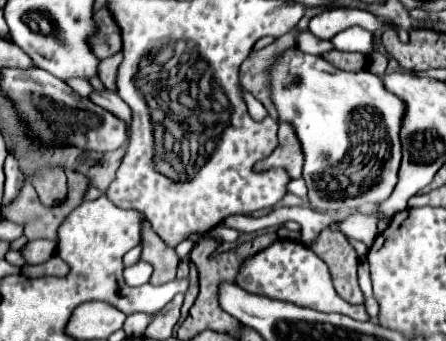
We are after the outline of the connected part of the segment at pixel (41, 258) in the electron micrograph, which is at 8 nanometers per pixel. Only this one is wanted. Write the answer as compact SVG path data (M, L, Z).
M39 239L39 241L29 241L21 247L21 255L29 265L37 265L37 263L45 263L51 255L55 253L55 245L51 241Z

